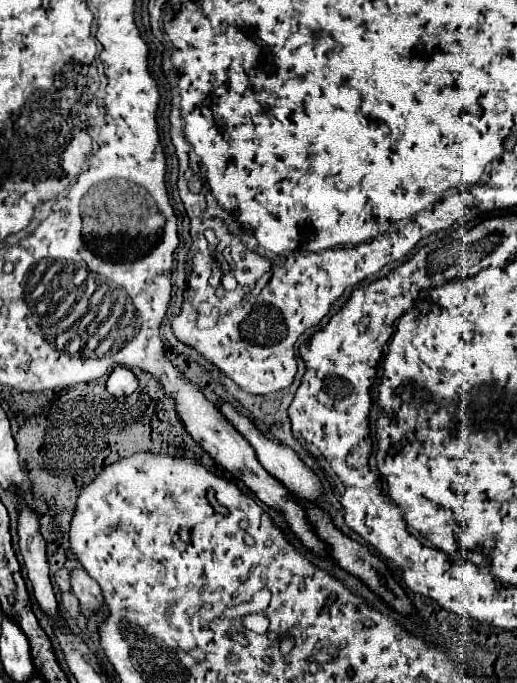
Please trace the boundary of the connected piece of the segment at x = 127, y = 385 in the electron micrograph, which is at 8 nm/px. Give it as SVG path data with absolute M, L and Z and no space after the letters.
M117 366L107 378L107 392L111 396L129 396L137 390L137 386L135 374L123 366Z

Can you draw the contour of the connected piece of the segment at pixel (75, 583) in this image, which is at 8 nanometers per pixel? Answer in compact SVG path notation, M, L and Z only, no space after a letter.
M83 568L71 570L69 580L71 580L71 592L79 598L83 612L97 612L103 606L99 584Z

